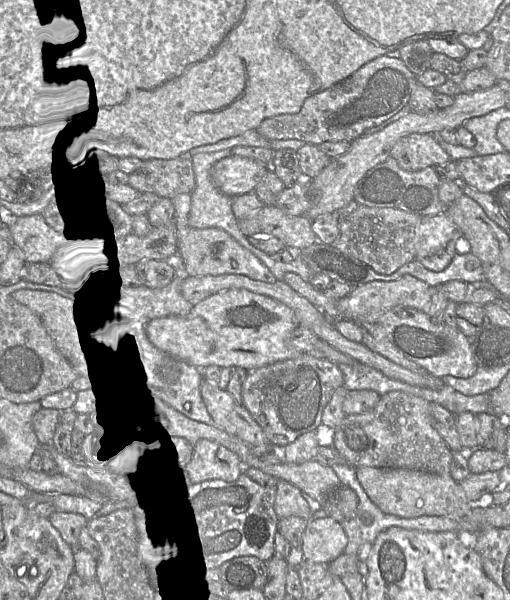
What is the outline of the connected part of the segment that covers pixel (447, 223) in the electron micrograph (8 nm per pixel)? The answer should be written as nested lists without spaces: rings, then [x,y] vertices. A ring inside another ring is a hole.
[[[446,213],[421,218],[415,229],[414,246],[415,259],[434,272],[445,270],[457,254],[471,252]]]

